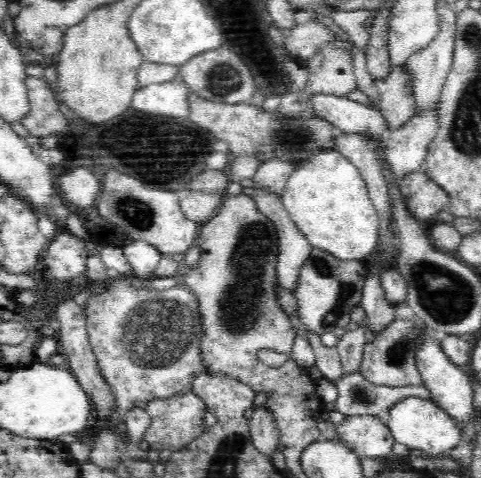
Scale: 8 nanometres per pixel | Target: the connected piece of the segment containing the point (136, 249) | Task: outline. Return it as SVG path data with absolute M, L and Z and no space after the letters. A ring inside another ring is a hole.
M133 241L123 247L124 255L133 268L131 277L141 280L155 277L154 271L162 254L148 241Z

